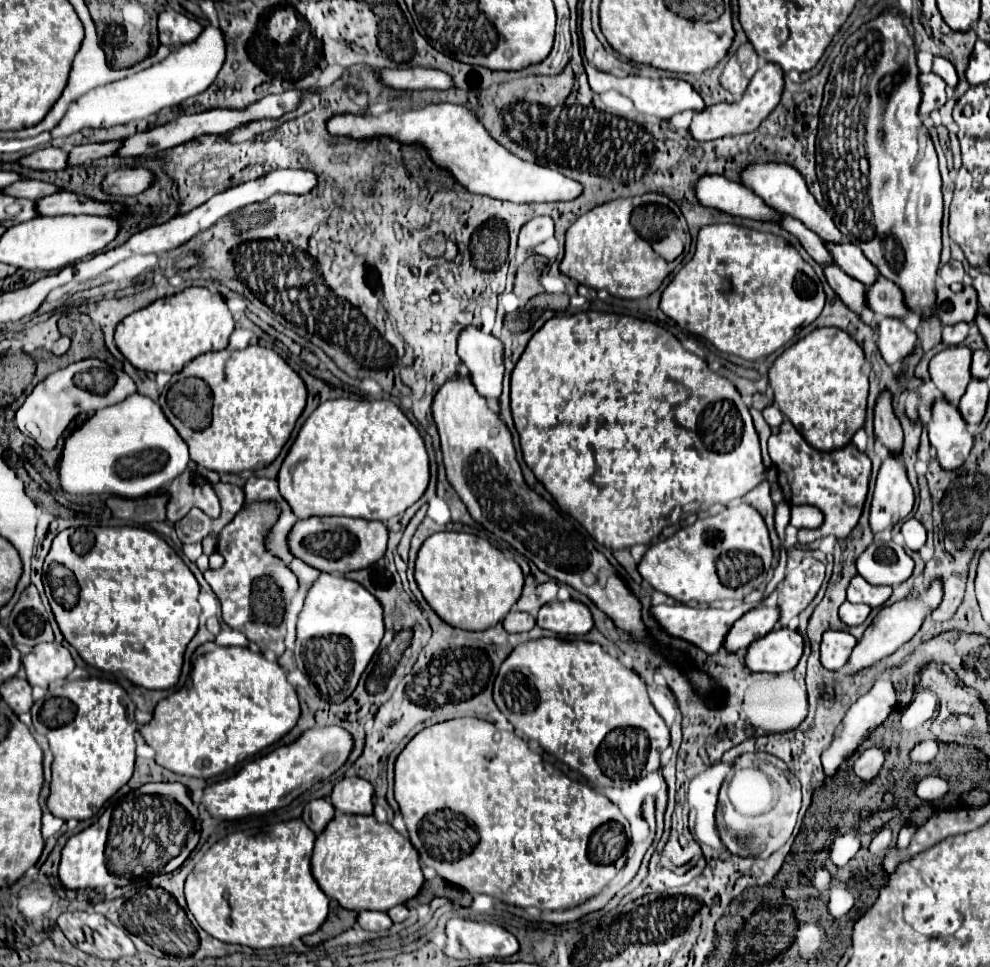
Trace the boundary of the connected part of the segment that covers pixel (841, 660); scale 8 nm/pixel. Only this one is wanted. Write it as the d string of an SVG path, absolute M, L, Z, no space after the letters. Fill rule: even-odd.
M828 630L824 632L822 646L820 646L820 662L828 670L840 670L848 664L850 652L856 646L856 638L850 632L842 630Z

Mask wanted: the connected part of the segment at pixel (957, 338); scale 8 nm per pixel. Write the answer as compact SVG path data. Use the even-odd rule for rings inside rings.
M960 322L954 326L944 326L942 342L948 346L958 346L968 336L968 330L970 330L970 324L966 324L966 322Z

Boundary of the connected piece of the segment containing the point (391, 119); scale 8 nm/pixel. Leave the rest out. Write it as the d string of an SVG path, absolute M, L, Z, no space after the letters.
M430 104L420 110L406 112L398 116L396 112L384 112L380 116L352 116L342 114L328 120L328 130L338 136L352 136L352 138L372 138L372 136L392 136L398 138L402 144L422 144L432 160L452 172L452 176L466 186L474 194L484 194L496 200L508 200L518 204L530 202L560 202L560 200L574 200L582 186L574 180L562 176L556 170L530 164L508 152L500 146L484 126L476 120L474 112L464 106L456 104Z

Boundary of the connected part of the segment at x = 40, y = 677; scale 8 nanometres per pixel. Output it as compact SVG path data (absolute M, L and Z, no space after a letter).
M58 642L36 644L34 650L22 656L28 682L32 686L48 688L54 680L66 678L74 670L74 658L68 648Z

